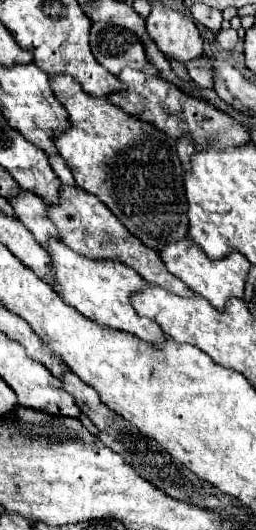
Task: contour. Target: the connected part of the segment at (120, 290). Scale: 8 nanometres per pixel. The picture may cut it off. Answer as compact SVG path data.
M59 239L49 241L49 253L53 259L51 271L57 281L55 291L61 295L61 299L67 305L75 307L81 315L85 315L87 319L95 321L101 327L131 333L131 335L147 341L153 347L159 347L161 343L165 343L165 333L161 331L161 327L157 323L153 323L151 319L137 315L137 311L133 309L133 305L129 301L129 297L133 293L137 293L137 289L141 289L141 285L145 285L145 281L131 267L127 267L119 261L87 259L75 251L71 251L69 247L65 247Z

